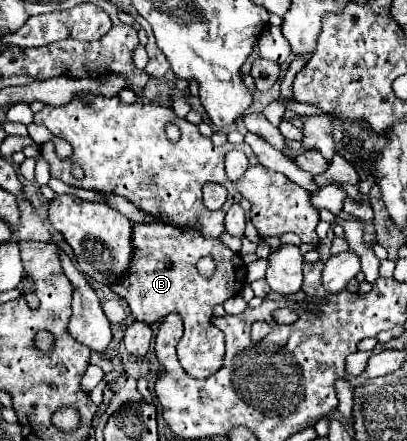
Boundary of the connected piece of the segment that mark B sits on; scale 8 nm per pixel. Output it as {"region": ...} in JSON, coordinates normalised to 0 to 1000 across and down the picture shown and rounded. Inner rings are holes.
{"region":[[[398,503],[329,508],[324,558],[324,603],[305,635],[270,649],[275,662],[310,676],[324,717],[359,735],[383,735],[418,707],[437,707],[457,744],[437,794],[447,834],[482,857],[521,853],[550,816],[550,757],[516,735],[521,698],[575,676],[600,653],[600,594],[590,576],[555,562],[536,540],[501,540],[482,522],[442,522]],[[496,580],[531,590],[521,630],[501,630],[482,612],[482,594]]]}

